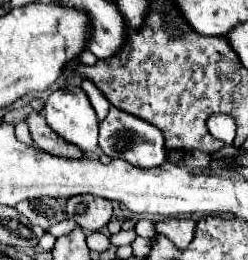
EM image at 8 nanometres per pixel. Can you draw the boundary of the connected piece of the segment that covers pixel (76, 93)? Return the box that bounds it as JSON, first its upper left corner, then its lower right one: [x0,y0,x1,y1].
[45,87,99,155]

